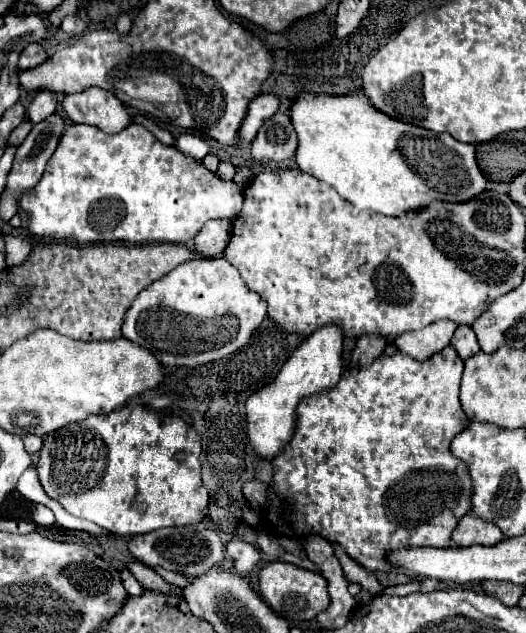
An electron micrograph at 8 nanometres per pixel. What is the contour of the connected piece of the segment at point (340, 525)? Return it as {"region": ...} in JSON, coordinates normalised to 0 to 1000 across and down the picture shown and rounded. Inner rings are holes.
{"region":[[[846,548],[842,555],[819,561],[808,570],[789,570],[770,558],[724,561],[705,580],[656,586],[641,611],[633,618],[614,618],[610,624],[595,624],[576,630],[572,643],[565,643],[565,687],[557,687],[557,700],[527,719],[519,728],[519,769],[511,769],[511,799],[500,806],[498,821],[529,847],[570,852],[584,842],[610,842],[610,848],[625,855],[641,855],[683,893],[702,902],[740,902],[732,889],[724,889],[724,870],[743,870],[755,864],[854,864],[857,839],[884,810],[892,810],[892,747],[884,744],[884,731],[865,725],[854,712],[854,700],[869,681],[888,675],[888,656],[873,637],[873,602],[880,589],[880,570],[869,564],[861,548]]]}

